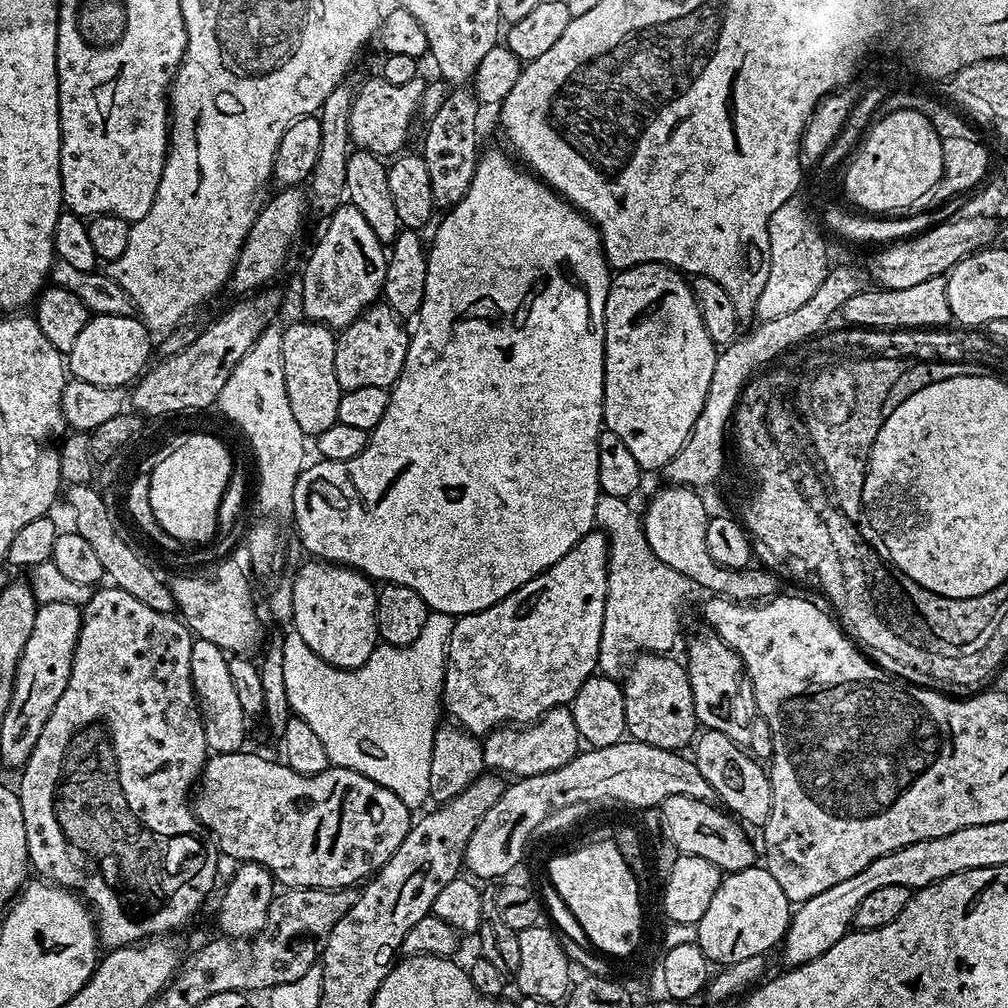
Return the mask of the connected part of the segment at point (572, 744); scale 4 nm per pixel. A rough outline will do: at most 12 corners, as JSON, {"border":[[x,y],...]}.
{"border":[[571,707],[483,737],[484,767],[546,774],[581,751]]}

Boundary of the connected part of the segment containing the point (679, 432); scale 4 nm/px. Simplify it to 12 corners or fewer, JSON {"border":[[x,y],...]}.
{"border":[[635,264],[604,311],[604,422],[641,470],[714,378],[685,273]]}

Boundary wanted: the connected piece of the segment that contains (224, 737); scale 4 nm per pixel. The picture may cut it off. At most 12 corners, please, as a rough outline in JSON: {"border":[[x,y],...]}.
{"border":[[193,639],[192,688],[213,753],[245,747],[229,657]]}

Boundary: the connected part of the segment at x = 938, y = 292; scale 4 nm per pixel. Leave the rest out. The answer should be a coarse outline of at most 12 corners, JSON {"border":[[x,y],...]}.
{"border":[[944,276],[906,290],[854,294],[840,307],[857,328],[953,323]]}

